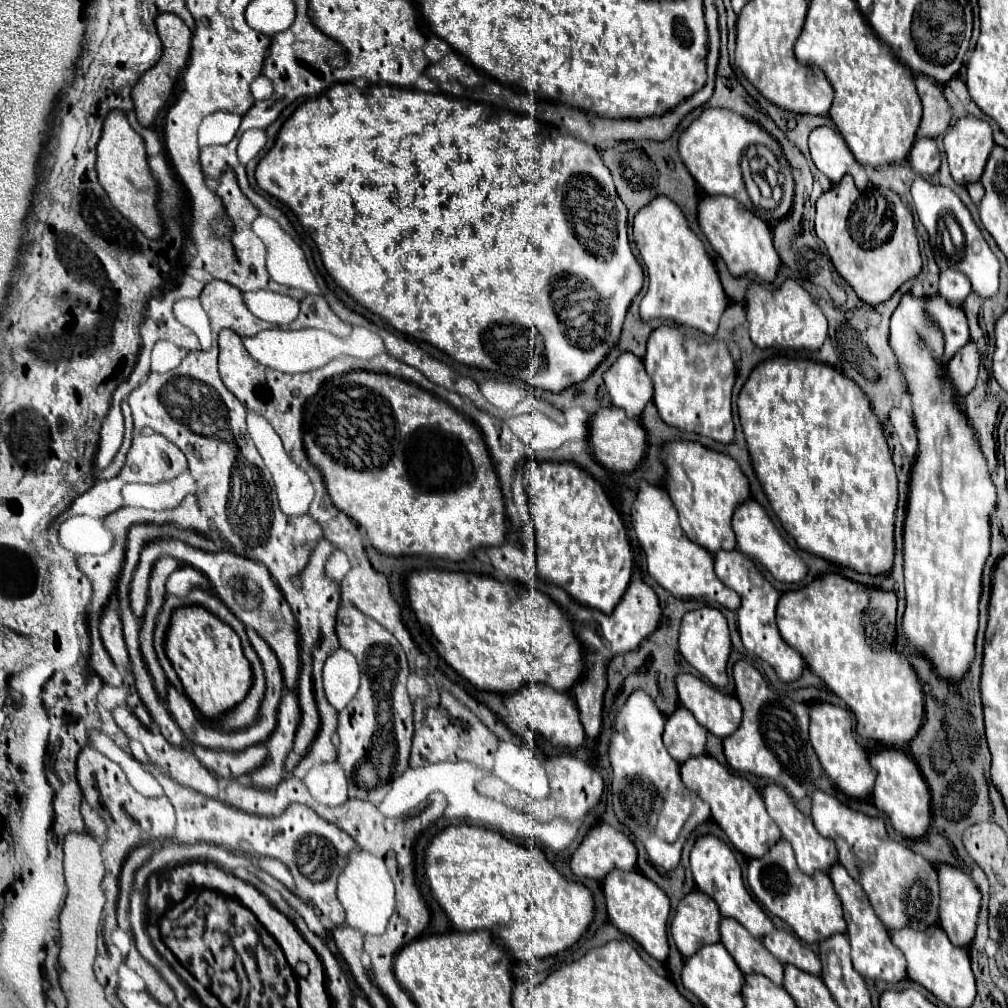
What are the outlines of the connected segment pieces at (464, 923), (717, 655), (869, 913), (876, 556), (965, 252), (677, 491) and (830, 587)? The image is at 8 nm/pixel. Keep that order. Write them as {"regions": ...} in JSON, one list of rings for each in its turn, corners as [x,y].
{"regions":[[[[451,825],[433,837],[425,853],[425,875],[429,887],[459,931],[487,929],[507,947],[513,959],[529,961],[557,955],[569,949],[585,933],[595,917],[593,893],[577,881],[567,881],[537,845],[517,845],[497,831],[475,825]]],[[[699,607],[695,611],[689,611],[683,617],[681,635],[679,635],[679,651],[713,685],[725,687],[729,683],[727,661],[729,661],[729,653],[731,653],[731,639],[729,639],[727,619],[723,617],[723,613],[719,609]]],[[[837,863],[833,865],[833,869],[829,871],[829,877],[835,885],[837,895],[841,897],[843,903],[843,913],[845,913],[845,921],[847,921],[847,937],[851,941],[851,961],[853,961],[853,969],[865,977],[865,979],[879,979],[885,983],[899,983],[907,977],[907,963],[903,953],[891,943],[889,939],[889,931],[885,929],[885,925],[879,921],[879,917],[875,915],[863,887],[847,873],[847,869]]],[[[775,357],[769,361],[759,363],[753,373],[749,375],[745,387],[741,389],[737,397],[737,411],[739,411],[739,421],[745,433],[745,441],[751,453],[751,461],[755,467],[755,473],[767,493],[767,499],[781,519],[783,529],[797,541],[797,545],[803,551],[809,551],[813,555],[819,555],[835,565],[855,569],[857,573],[869,573],[869,575],[883,575],[889,573],[893,567],[893,555],[895,555],[895,543],[893,543],[893,523],[895,523],[895,509],[897,509],[897,475],[895,475],[895,465],[891,461],[891,453],[881,429],[879,419],[875,417],[865,393],[851,381],[849,377],[843,377],[843,373],[835,367],[815,363],[809,359],[787,359],[787,357]]],[[[917,177],[911,185],[911,195],[915,201],[915,209],[919,215],[919,221],[925,225],[929,233],[931,249],[935,251],[935,261],[941,269],[945,267],[959,267],[971,283],[973,291],[979,297],[991,297],[999,289],[999,261],[989,249],[987,241],[983,239],[979,227],[975,225],[969,209],[963,205],[963,201],[945,185],[935,185],[923,177]]],[[[693,441],[667,443],[663,447],[663,461],[667,467],[667,491],[679,511],[685,535],[713,555],[715,551],[733,551],[737,541],[731,529],[731,517],[735,507],[751,497],[749,481],[739,463],[729,455]]],[[[825,573],[811,585],[799,591],[789,591],[779,599],[777,627],[783,641],[797,649],[811,671],[817,673],[825,685],[849,705],[857,717],[857,733],[861,737],[875,739],[891,747],[903,747],[911,741],[911,737],[915,737],[915,733],[919,733],[919,725],[923,725],[923,689],[909,661],[895,651],[895,613],[895,593],[871,589],[841,575]]]]}

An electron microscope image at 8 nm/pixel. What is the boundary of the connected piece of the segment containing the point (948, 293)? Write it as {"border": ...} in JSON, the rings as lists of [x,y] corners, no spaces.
{"border":[[[953,269],[941,271],[939,295],[943,295],[949,301],[963,303],[969,293],[971,293],[971,283],[967,281],[967,277],[963,277],[963,273],[955,273]]]}

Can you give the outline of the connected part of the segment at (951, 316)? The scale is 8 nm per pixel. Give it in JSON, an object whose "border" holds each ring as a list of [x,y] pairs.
{"border":[[[935,295],[927,299],[927,313],[939,323],[945,335],[943,361],[947,363],[971,339],[963,305],[951,305],[949,301],[943,301],[939,295]]]}

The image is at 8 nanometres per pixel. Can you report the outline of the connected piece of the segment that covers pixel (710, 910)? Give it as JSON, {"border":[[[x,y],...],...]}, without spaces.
{"border":[[[697,889],[685,895],[671,923],[671,935],[681,955],[687,959],[695,955],[703,945],[717,943],[719,923],[721,913],[715,905],[715,899],[707,897]]]}

